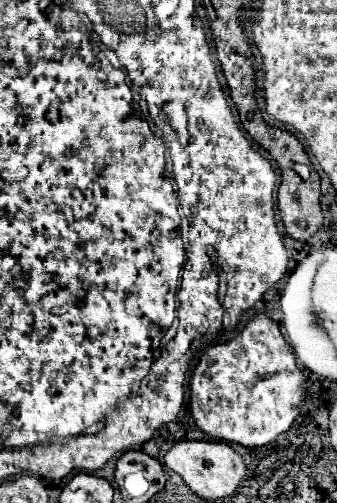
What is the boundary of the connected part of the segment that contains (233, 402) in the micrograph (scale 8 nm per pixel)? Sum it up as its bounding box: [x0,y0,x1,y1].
[191,316,303,448]

